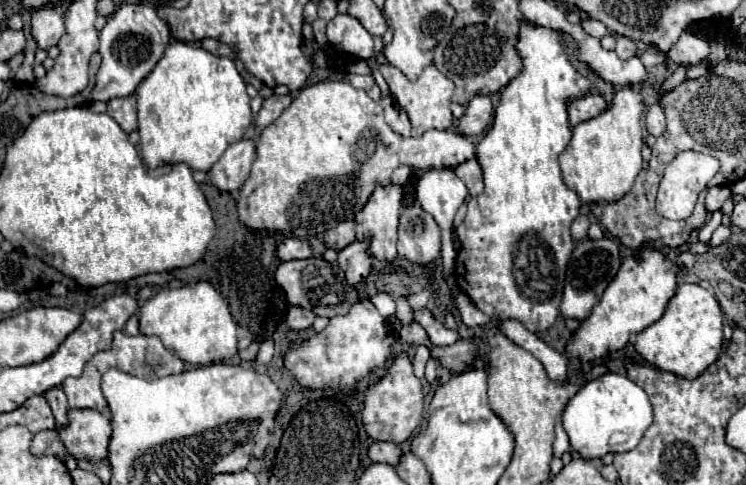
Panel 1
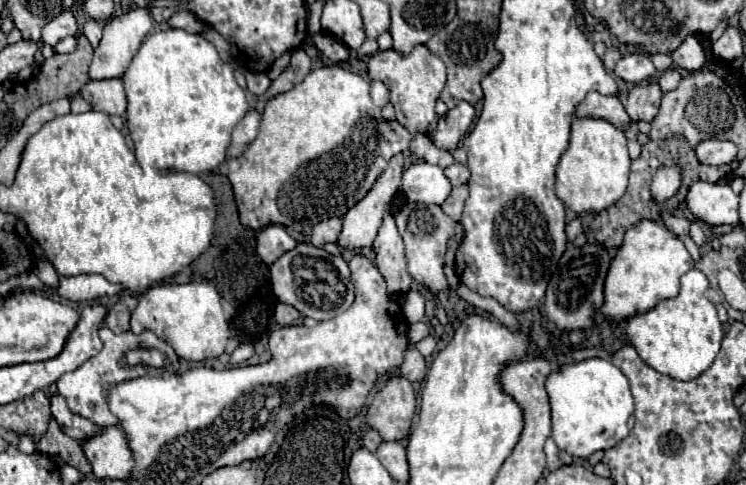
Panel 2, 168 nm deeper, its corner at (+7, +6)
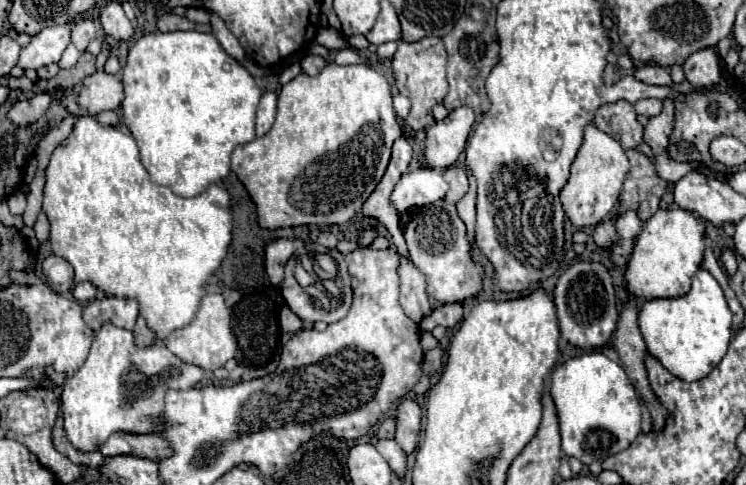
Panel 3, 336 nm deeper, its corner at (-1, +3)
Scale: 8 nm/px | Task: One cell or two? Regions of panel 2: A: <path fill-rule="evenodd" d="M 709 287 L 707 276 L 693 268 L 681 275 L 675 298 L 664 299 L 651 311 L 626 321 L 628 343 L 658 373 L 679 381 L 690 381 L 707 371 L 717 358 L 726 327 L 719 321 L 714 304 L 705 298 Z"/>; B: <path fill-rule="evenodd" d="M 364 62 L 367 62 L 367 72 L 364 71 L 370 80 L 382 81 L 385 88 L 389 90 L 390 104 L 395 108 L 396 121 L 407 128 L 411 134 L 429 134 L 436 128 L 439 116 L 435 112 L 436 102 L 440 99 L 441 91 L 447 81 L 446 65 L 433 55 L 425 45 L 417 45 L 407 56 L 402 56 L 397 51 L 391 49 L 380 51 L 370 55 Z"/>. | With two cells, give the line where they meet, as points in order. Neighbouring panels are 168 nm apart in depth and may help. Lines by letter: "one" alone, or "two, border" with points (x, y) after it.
A: one
B: one

